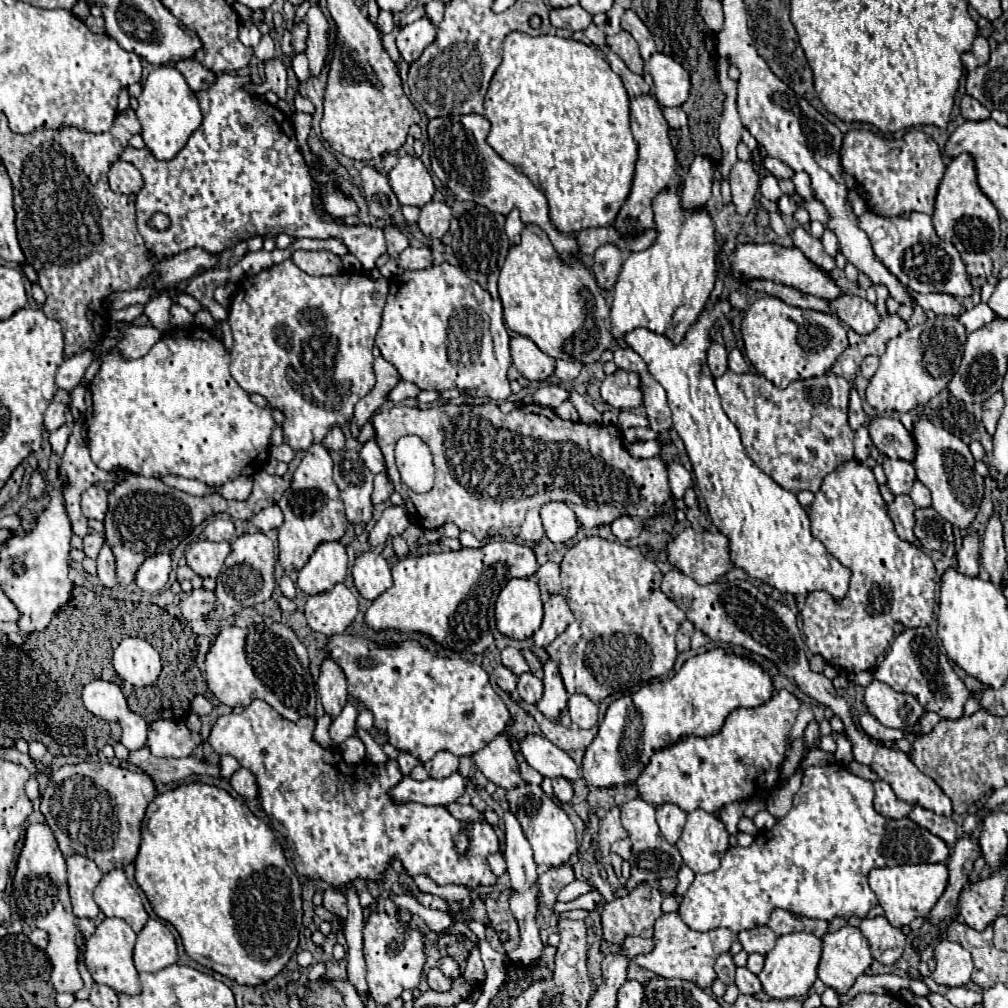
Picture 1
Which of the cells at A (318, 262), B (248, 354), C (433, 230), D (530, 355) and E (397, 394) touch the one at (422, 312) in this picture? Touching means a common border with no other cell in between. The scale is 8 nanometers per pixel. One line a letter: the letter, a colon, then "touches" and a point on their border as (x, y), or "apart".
A: apart
B: touches (381, 312)
C: apart
D: touches (509, 349)
E: touches (412, 382)

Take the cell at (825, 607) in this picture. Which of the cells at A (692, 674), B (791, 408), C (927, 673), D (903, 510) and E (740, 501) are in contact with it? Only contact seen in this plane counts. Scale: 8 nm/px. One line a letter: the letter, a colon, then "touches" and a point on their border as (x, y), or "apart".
A: apart
B: touches (831, 472)
C: touches (918, 626)
D: touches (894, 527)
E: touches (834, 558)

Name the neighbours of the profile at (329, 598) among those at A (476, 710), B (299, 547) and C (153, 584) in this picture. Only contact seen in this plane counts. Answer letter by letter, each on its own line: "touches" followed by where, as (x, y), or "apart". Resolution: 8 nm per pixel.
A: touches (337, 634)
B: apart
C: apart

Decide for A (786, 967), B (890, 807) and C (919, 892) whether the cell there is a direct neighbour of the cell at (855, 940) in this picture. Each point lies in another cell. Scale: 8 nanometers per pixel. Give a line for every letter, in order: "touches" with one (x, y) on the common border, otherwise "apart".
A: touches (820, 958)
B: apart
C: apart

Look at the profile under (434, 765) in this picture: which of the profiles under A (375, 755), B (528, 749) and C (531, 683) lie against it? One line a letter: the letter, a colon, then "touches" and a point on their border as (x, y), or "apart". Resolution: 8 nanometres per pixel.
A: apart
B: apart
C: apart

